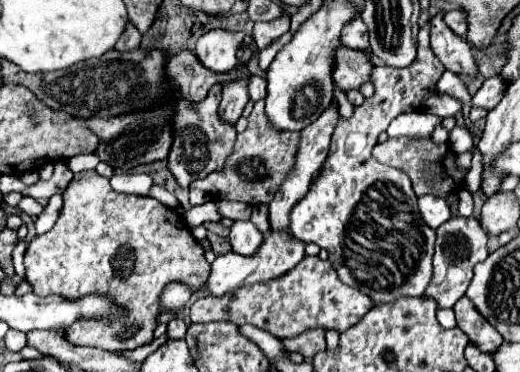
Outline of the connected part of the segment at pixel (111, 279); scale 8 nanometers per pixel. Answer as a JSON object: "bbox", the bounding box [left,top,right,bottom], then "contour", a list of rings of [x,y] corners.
{"bbox":[25,171,211,351],"contour":[[[97,171],[77,173],[63,193],[63,209],[55,227],[43,235],[37,235],[25,253],[27,281],[33,293],[39,297],[59,295],[65,299],[79,299],[91,293],[111,297],[115,305],[123,309],[121,319],[113,321],[85,321],[69,325],[63,333],[71,345],[89,345],[105,351],[131,351],[153,341],[153,331],[157,327],[157,317],[163,313],[159,309],[159,299],[169,283],[185,283],[191,291],[199,291],[211,273],[211,265],[203,257],[203,247],[191,235],[187,223],[181,215],[151,197],[117,193],[111,189],[109,179],[101,177]]]}

